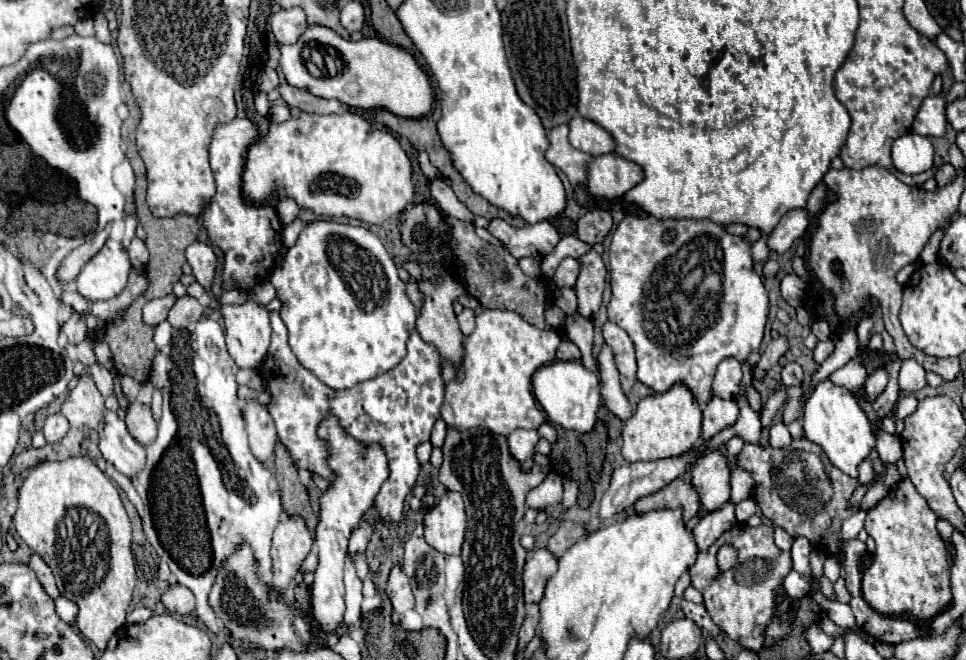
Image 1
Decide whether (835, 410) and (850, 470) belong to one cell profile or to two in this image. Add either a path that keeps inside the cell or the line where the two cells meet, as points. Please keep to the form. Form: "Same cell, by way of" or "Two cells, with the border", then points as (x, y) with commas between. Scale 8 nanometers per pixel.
Same cell, by way of (840, 460)

